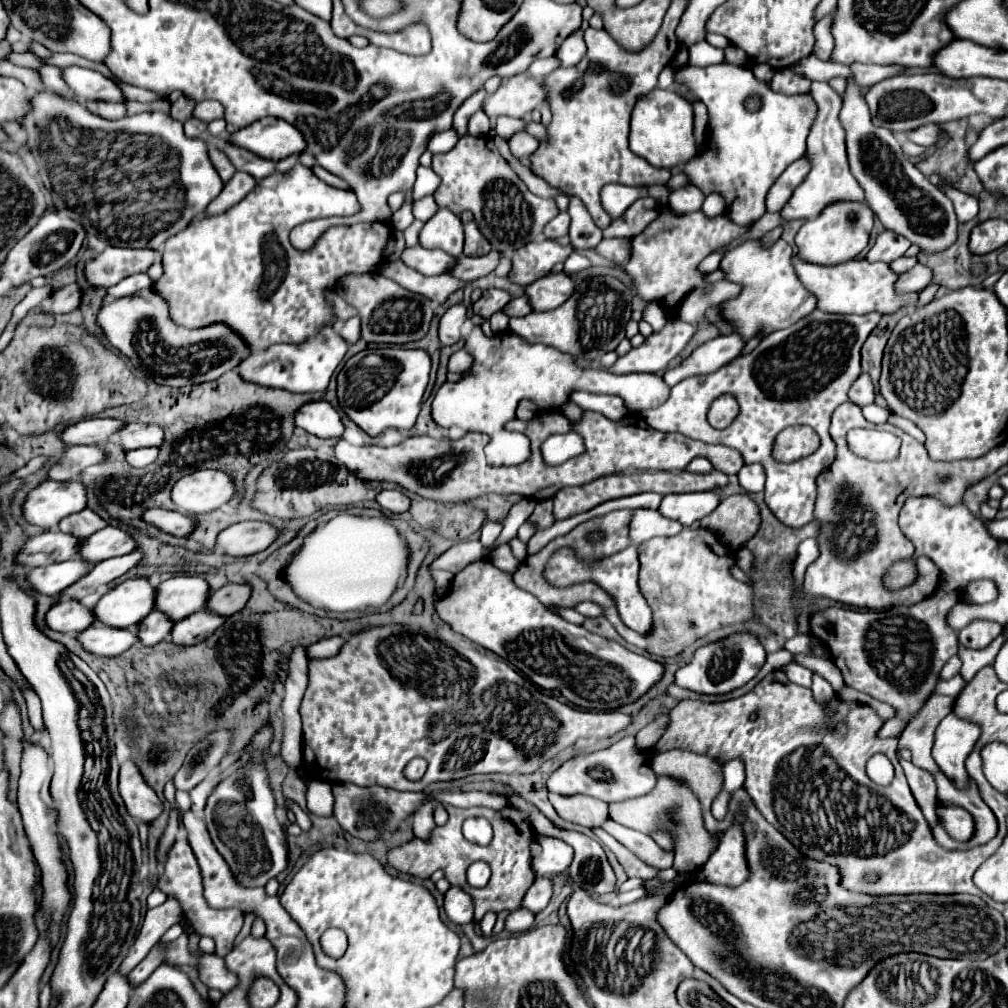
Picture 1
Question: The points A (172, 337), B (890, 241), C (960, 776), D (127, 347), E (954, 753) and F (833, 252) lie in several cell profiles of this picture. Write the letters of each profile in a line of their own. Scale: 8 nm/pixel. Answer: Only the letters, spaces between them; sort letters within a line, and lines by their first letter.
A D
B
C E
F

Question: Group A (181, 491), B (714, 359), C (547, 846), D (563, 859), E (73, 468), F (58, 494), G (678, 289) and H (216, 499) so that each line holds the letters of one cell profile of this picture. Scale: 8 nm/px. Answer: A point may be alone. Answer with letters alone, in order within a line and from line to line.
A H
B
C D
E
F
G

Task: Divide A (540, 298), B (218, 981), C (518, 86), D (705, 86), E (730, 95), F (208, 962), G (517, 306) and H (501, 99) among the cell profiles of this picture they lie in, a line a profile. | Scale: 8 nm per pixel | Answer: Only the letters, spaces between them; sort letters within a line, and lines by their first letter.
A
B F
C H
D E
G

